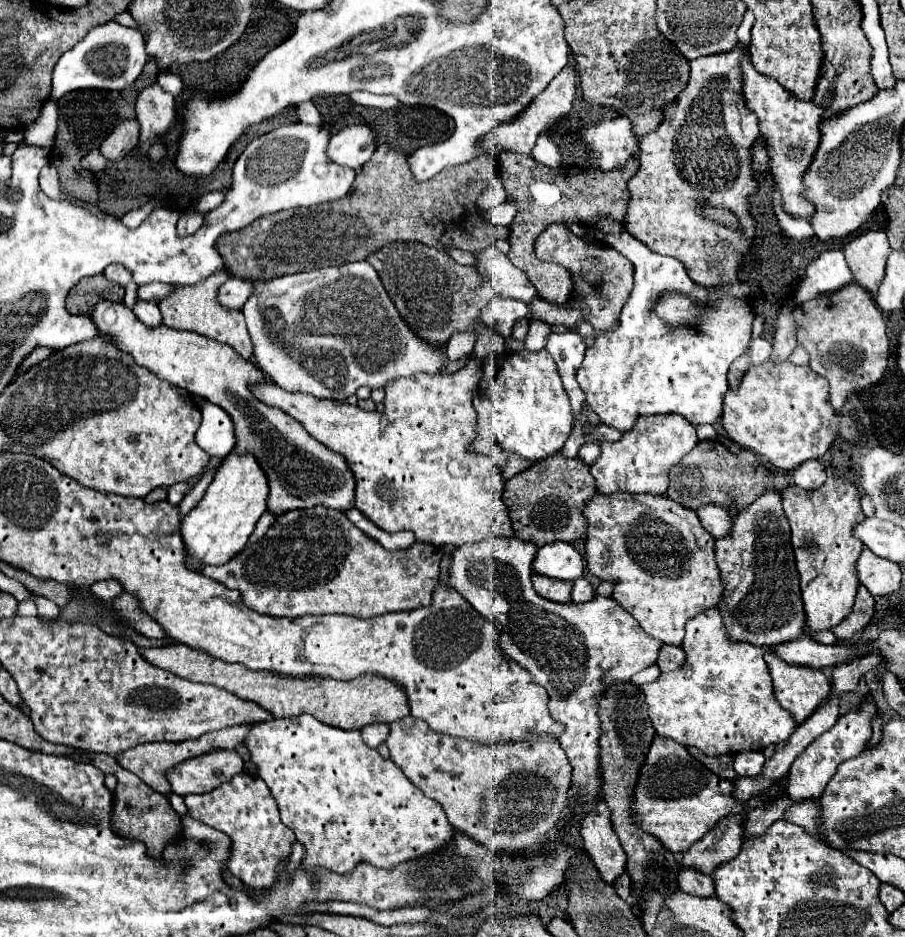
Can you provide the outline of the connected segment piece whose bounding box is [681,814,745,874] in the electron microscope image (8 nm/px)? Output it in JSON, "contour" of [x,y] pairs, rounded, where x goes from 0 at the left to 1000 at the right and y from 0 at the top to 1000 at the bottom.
{"contour":[[[808,869],[797,873],[788,886],[783,886],[755,911],[752,922],[777,928],[779,933],[788,933],[790,924],[806,920],[812,916],[812,911],[817,911],[823,890],[821,875],[823,869]]]}

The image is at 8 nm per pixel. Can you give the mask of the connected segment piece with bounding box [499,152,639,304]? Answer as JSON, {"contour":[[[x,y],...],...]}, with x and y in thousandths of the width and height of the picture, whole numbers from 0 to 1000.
{"contour":[[[569,162],[554,164],[551,171],[556,171],[556,177],[551,177],[551,181],[554,181],[556,199],[560,203],[560,211],[567,213],[573,222],[571,233],[562,241],[565,243],[565,250],[562,250],[565,267],[560,275],[567,280],[567,284],[576,286],[587,297],[587,301],[591,303],[600,320],[622,324],[631,318],[631,292],[627,292],[622,284],[598,280],[591,275],[589,260],[593,252],[613,237],[649,239],[662,228],[675,228],[682,237],[688,237],[693,216],[695,216],[693,194],[706,179],[706,173],[704,169],[697,166],[695,173],[691,173],[688,177],[675,184],[666,184],[666,181],[642,184],[638,177],[607,179],[607,177],[600,177],[598,173],[591,173],[582,164],[569,164]]]}

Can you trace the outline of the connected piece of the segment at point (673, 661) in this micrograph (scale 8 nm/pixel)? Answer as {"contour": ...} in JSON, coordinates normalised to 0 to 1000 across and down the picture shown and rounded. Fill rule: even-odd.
{"contour":[[[733,689],[726,711],[730,715],[750,715],[757,709],[757,696],[748,689]]]}

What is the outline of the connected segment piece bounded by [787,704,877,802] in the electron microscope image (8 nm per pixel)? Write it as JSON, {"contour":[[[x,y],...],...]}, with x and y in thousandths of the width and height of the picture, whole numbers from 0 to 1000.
{"contour":[[[954,753],[949,758],[943,758],[934,764],[929,764],[925,768],[925,773],[914,779],[912,783],[907,783],[901,792],[896,792],[896,796],[892,796],[892,800],[887,800],[887,805],[883,805],[883,809],[878,809],[878,813],[874,815],[872,828],[870,828],[870,847],[876,856],[887,856],[887,854],[903,854],[907,852],[914,835],[920,830],[925,818],[938,809],[945,809],[954,803],[956,794],[962,790],[965,779],[962,779],[962,768],[969,764],[969,756],[965,753]]]}

